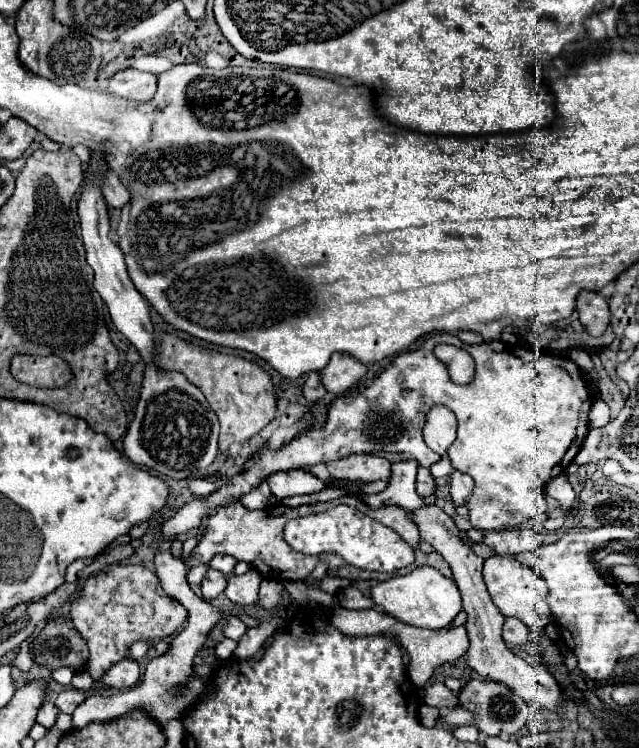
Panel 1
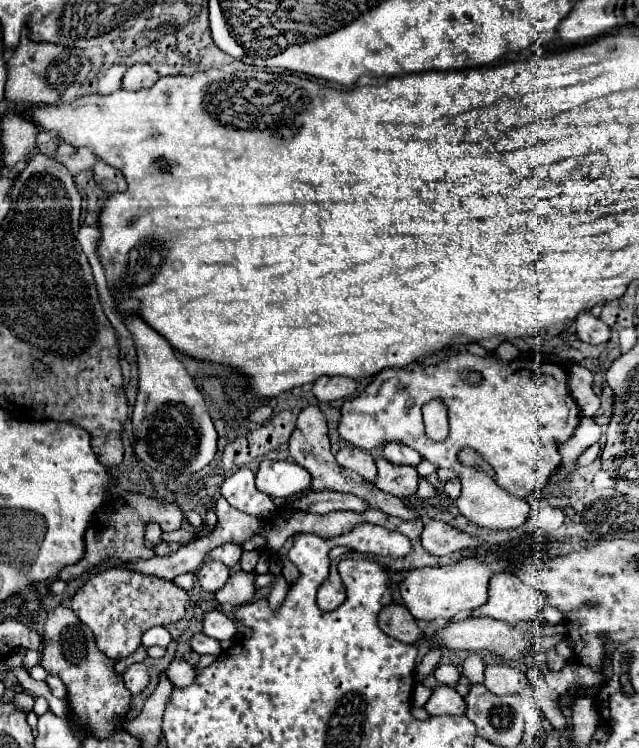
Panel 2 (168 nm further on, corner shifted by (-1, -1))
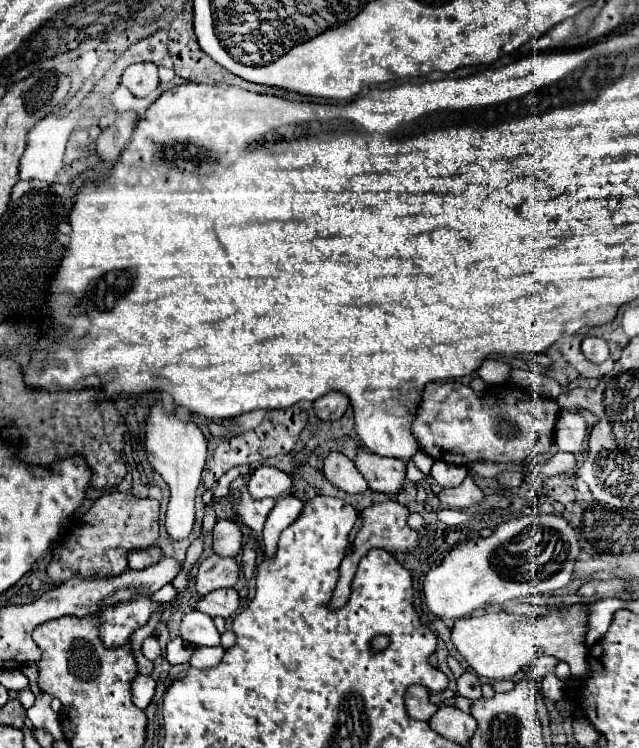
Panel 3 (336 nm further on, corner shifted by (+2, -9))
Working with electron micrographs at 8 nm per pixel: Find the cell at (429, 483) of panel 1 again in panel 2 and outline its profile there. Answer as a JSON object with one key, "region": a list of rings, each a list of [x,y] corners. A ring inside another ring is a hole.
{"region":[[[378,458],[376,466],[378,480],[374,480],[374,484],[378,484],[380,490],[394,494],[398,498],[410,498],[412,494],[416,494],[420,476],[414,466],[392,466],[384,458]]]}

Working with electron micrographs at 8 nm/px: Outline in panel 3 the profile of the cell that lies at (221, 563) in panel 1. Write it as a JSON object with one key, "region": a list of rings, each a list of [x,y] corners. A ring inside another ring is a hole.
{"region":[[[217,520],[213,528],[213,550],[219,552],[221,556],[237,556],[239,550],[243,548],[243,534],[239,526],[233,520]]]}

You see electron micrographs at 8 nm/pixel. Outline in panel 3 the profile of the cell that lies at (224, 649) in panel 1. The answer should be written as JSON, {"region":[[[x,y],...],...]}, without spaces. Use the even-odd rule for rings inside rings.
{"region":[[[175,638],[167,644],[167,660],[171,666],[175,664],[187,664],[193,652],[193,644],[187,644],[183,638]]]}

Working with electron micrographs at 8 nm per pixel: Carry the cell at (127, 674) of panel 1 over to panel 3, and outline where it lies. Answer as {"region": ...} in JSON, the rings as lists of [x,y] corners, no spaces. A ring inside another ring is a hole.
{"region":[[[139,674],[135,680],[133,680],[133,686],[131,686],[131,694],[133,694],[133,704],[141,710],[145,710],[155,694],[155,680],[151,676],[143,676]]]}

